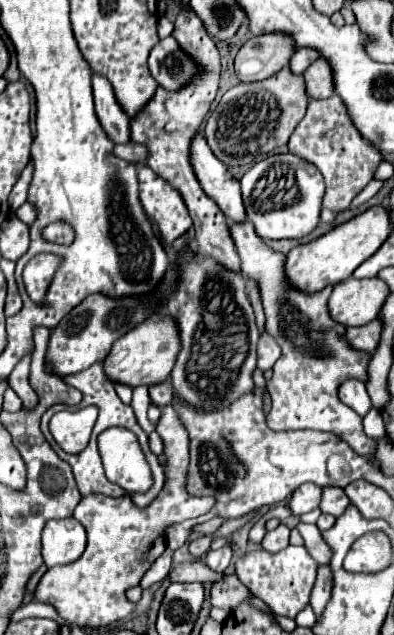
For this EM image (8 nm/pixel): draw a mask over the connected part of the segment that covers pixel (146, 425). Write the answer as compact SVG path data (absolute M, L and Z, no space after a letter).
M139 386L139 388L133 388L133 402L131 402L131 408L135 412L135 418L139 422L139 426L151 434L155 430L155 426L149 422L147 418L147 408L149 408L149 394L147 394L147 386Z

